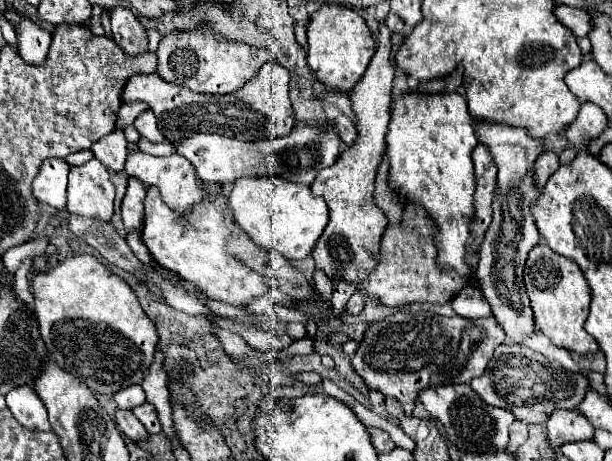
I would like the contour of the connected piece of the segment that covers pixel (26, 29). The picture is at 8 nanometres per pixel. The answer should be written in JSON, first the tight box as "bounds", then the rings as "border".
{"bounds":[18,18,52,64],"border":[[[22,18],[18,24],[18,46],[20,46],[20,56],[26,60],[26,64],[44,64],[48,50],[50,50],[50,40],[52,36],[40,28],[38,24]]]}

